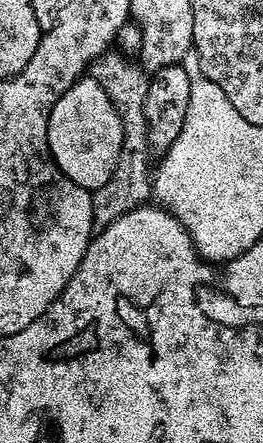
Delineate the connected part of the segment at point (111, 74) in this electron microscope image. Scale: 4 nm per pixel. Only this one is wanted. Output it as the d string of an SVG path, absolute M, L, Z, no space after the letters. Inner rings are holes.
M118 50L102 52L92 62L89 69L89 76L95 79L101 88L105 90L105 94L108 95L109 100L120 116L121 130L123 131L119 159L115 164L114 170L112 170L112 176L103 186L91 192L91 222L96 229L102 230L110 226L113 222L117 222L117 218L121 218L137 207L146 205L153 196L153 168L151 164L153 144L149 139L149 125L147 123L147 111L145 110L145 102L147 101L151 82L149 73L143 67L142 63L136 62L130 56L122 56Z

